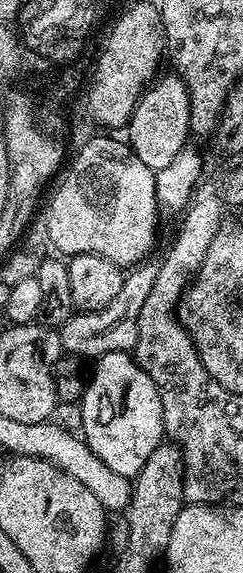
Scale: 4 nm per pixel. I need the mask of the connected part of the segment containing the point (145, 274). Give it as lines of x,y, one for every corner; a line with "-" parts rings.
143,261
133,269
125,272
126,280
116,301
99,311
84,311
71,315
67,323
62,324
60,334
62,337
62,350
74,355
99,356
109,351
133,352
138,340
138,318
144,309
144,301
156,282
158,273
157,262

